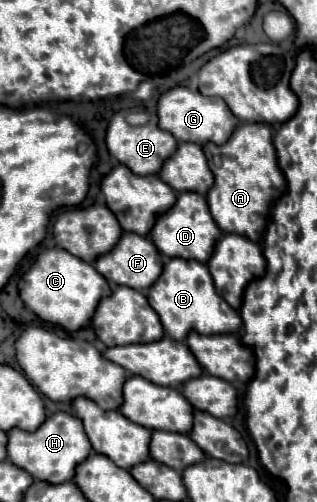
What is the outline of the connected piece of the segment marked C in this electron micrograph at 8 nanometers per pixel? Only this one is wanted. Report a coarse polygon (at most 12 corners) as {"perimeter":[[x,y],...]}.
{"perimeter":[[45,249],[19,297],[71,333],[91,321],[111,285],[93,265]]}

